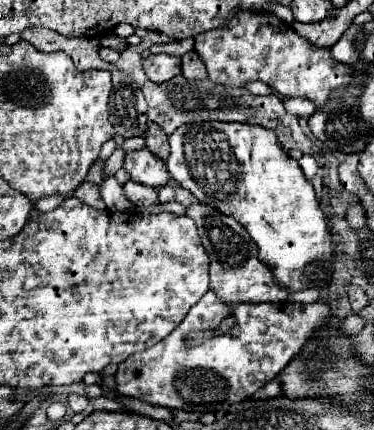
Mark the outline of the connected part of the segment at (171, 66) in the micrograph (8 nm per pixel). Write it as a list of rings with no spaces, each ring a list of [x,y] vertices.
[[[151,54],[143,60],[143,68],[151,82],[163,84],[165,80],[171,80],[181,74],[181,58],[171,54]]]

